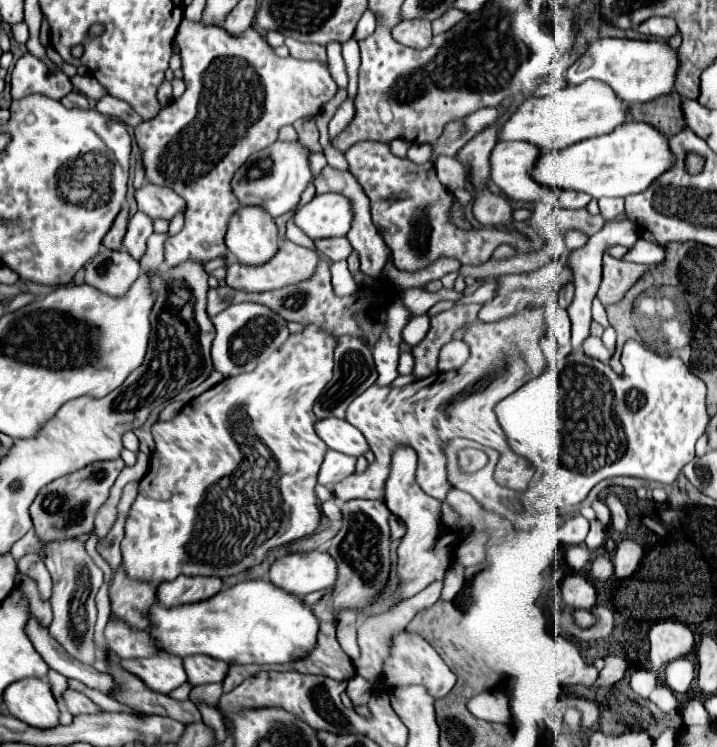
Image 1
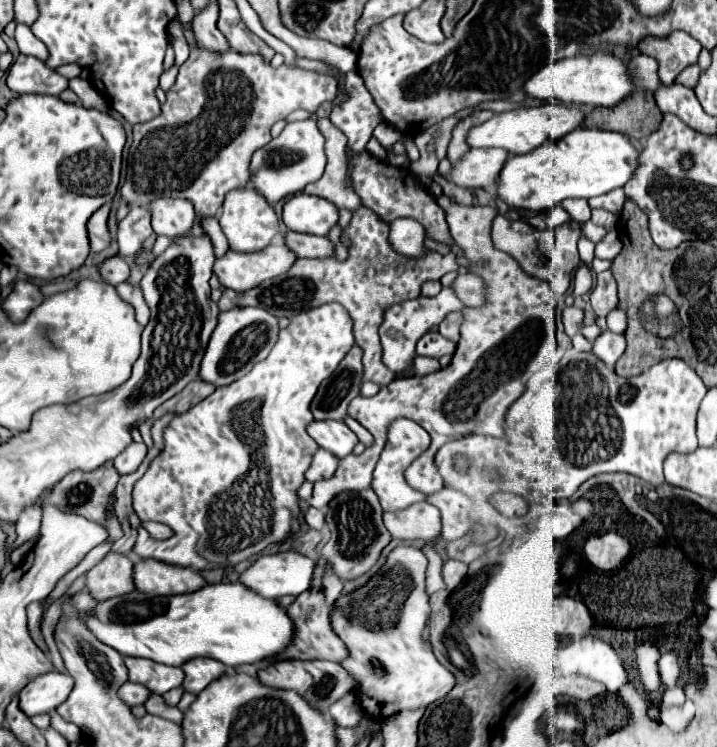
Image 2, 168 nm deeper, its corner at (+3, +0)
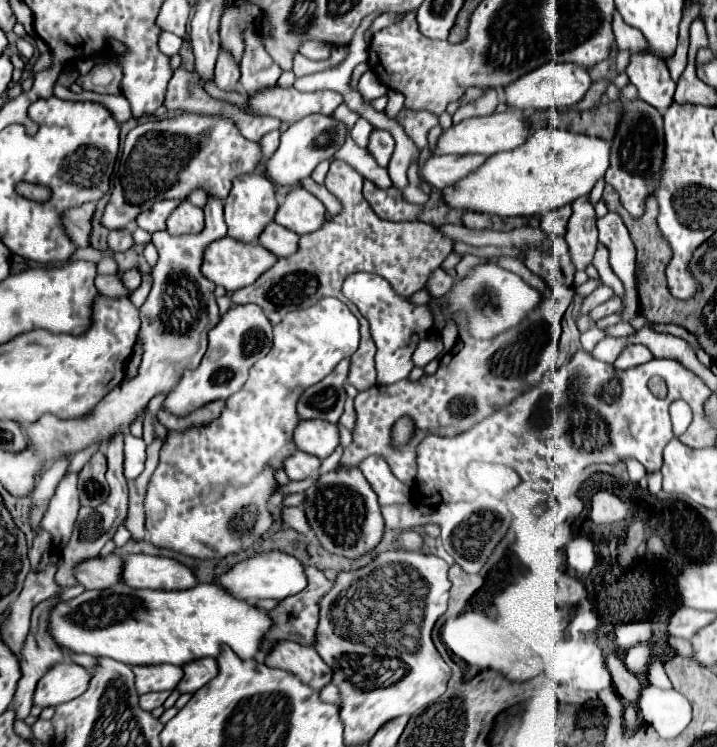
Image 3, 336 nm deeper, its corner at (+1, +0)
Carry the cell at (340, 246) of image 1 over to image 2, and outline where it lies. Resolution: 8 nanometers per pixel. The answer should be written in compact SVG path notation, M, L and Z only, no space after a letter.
M286 232L284 244L298 256L298 258L322 258L334 252L334 244L328 238L314 236L314 234L298 234Z

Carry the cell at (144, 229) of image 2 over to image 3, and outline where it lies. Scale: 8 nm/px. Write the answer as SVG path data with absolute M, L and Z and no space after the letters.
M162 200L156 202L150 210L144 210L138 218L136 218L136 226L154 234L158 230L166 228L166 218L170 216L170 212L178 206L180 202L170 202L170 200Z

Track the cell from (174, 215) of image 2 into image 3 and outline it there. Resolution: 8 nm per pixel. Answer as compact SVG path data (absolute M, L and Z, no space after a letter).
M188 200L180 202L180 206L170 214L166 222L166 230L170 234L194 234L204 228L204 212L190 204Z

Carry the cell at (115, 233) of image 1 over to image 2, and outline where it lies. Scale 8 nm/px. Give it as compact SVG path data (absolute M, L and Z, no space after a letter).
M104 204L88 220L88 240L90 240L92 252L100 252L100 250L110 246L110 232L108 232L108 226L106 226L108 212L110 212L110 204Z

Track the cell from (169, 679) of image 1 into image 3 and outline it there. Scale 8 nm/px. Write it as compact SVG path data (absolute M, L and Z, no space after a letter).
M156 664L156 666L134 666L136 674L136 690L138 694L158 692L158 690L174 690L182 680L182 668L172 664Z

